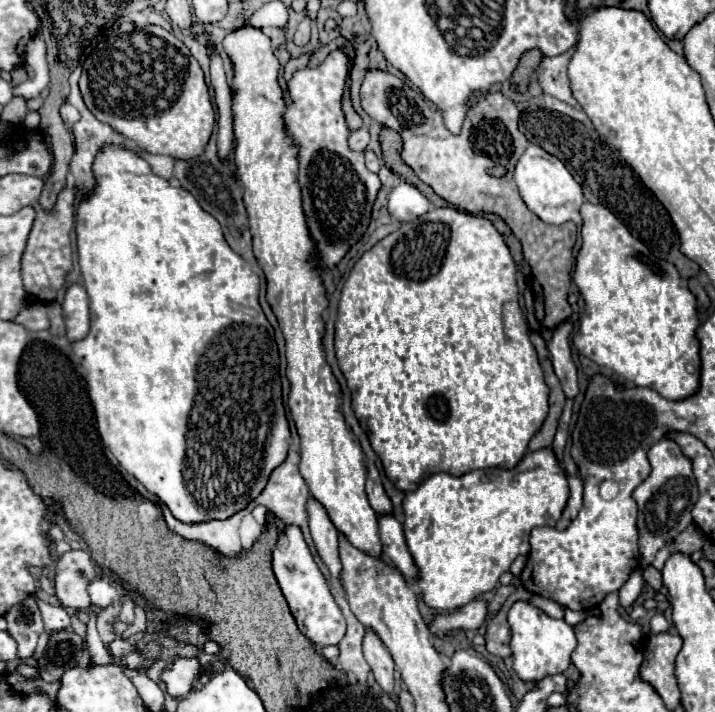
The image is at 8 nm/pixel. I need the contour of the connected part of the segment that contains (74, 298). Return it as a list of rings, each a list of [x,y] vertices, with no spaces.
[[[72,284],[66,288],[62,310],[66,320],[68,340],[76,342],[84,338],[90,328],[90,318],[88,318],[88,294],[82,284]]]

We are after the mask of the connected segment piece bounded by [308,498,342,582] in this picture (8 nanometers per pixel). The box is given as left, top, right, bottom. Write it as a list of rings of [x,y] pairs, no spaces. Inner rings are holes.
[[[314,498],[308,500],[308,516],[310,516],[310,534],[320,558],[326,562],[332,578],[340,582],[342,578],[342,564],[340,564],[340,544],[338,544],[338,530],[330,522],[322,504]]]

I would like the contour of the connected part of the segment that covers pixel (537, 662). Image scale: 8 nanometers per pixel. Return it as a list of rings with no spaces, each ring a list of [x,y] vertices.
[[[518,600],[512,604],[508,612],[508,624],[512,630],[512,658],[514,658],[514,670],[522,680],[534,682],[544,676],[564,672],[570,664],[570,654],[576,648],[576,636],[572,626],[568,626],[564,620],[550,618],[544,610],[532,606],[530,602]]]

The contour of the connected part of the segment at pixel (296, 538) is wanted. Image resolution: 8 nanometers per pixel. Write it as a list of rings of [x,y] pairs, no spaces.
[[[294,524],[286,526],[286,530],[278,536],[278,542],[272,552],[272,570],[276,574],[276,580],[280,584],[280,590],[290,606],[292,616],[296,618],[296,624],[304,636],[308,636],[316,646],[326,646],[326,644],[338,644],[346,632],[346,620],[336,606],[330,588],[316,566],[308,544],[304,542],[304,536],[300,528]]]

